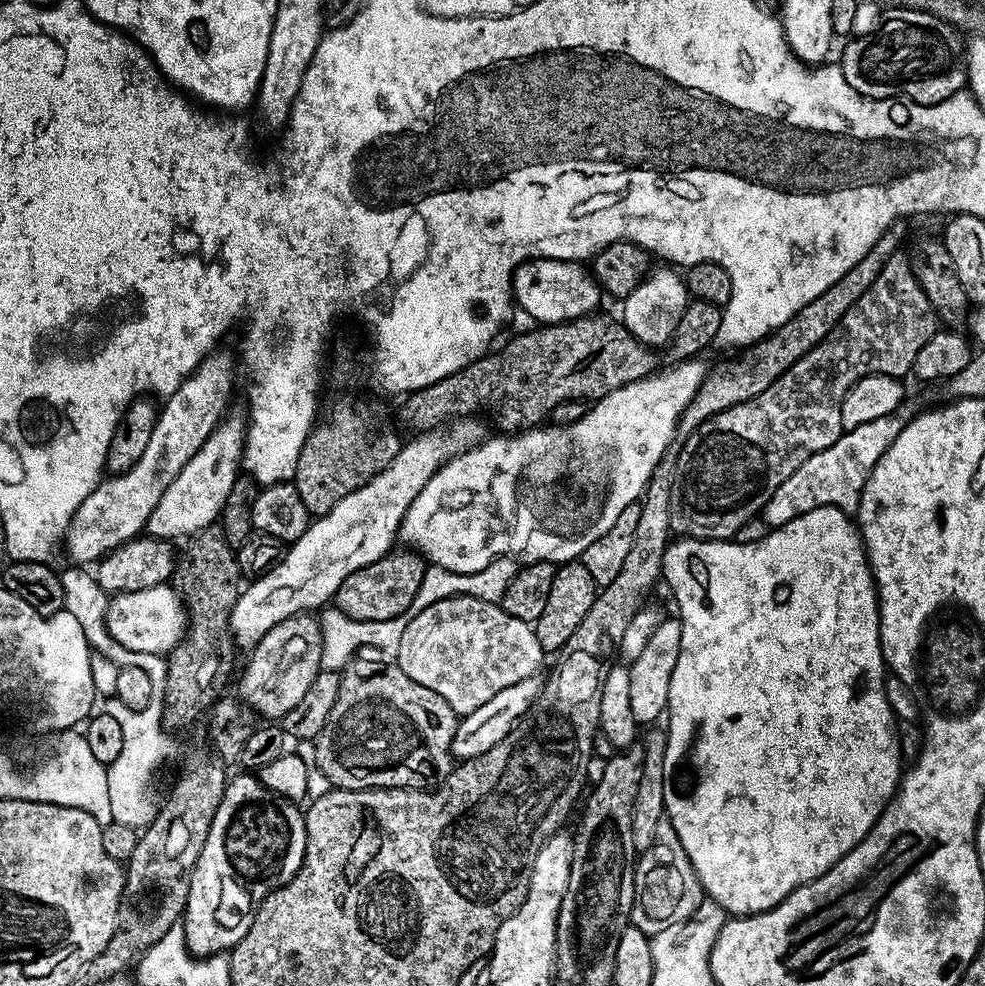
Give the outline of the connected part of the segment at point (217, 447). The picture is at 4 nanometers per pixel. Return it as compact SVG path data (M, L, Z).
M241 407L235 408L212 431L198 454L194 454L194 458L182 466L182 474L178 474L178 478L166 486L166 494L162 494L162 499L158 501L158 506L154 506L154 512L148 519L147 535L170 541L175 541L176 536L191 538L203 528L213 527L219 521L222 506L226 506L226 497L230 495L243 463L246 414Z

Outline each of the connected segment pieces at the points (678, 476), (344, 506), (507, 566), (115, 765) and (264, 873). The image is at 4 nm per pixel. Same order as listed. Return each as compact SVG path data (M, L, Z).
M904 254L892 256L886 262L886 266L882 266L882 274L878 274L878 278L874 278L874 286L870 286L870 290L866 290L866 294L862 294L862 298L858 298L858 302L854 302L854 306L850 306L850 310L846 310L842 322L838 322L838 326L834 326L834 330L830 330L830 334L826 334L826 338L822 342L818 342L818 346L814 346L814 350L810 350L801 360L794 362L794 366L790 366L790 370L786 370L786 374L782 374L782 378L778 378L778 382L774 382L774 386L762 390L762 394L758 394L758 398L750 398L750 402L738 402L738 406L730 406L730 410L722 410L722 414L714 414L709 420L702 422L702 426L698 426L698 430L694 430L694 434L690 434L688 440L679 445L680 457L674 475L673 490L670 492L671 531L677 537L690 540L733 539L744 523L757 519L763 513L766 502L774 494L774 490L778 490L778 486L782 486L782 482L786 482L786 478L790 478L790 474L794 474L794 470L798 470L798 466L802 466L802 462L806 462L806 458L834 446L834 442L838 442L838 438L844 435L846 431L842 426L844 395L859 380L867 376L904 378L905 375L907 377L912 371L912 363L915 356L918 355L918 350L922 350L922 346L926 346L926 342L930 342L930 338L937 331L938 317L935 310L932 309L927 294L916 281L916 275L912 273L909 257Z
M461 418L413 437L409 444L408 441L401 443L400 453L396 455L394 462L390 462L390 466L386 466L386 470L379 472L374 479L363 484L358 490L346 494L346 498L338 501L325 516L315 517L309 523L306 534L302 534L302 538L287 545L286 551L275 566L263 576L255 577L249 583L252 585L249 588L247 585L241 591L238 602L230 614L232 639L241 649L251 650L268 630L277 626L283 619L323 609L335 597L338 586L342 586L342 582L346 582L346 578L350 578L354 570L362 570L362 566L370 566L370 562L378 562L383 556L393 551L398 540L402 518L406 510L410 510L410 502L414 502L414 498L422 494L422 486L430 482L430 478L442 464L484 443L486 433L476 418Z
M497 556L490 562L490 566L478 570L474 574L458 574L435 566L425 567L422 586L418 586L418 594L414 594L414 602L410 602L410 606L402 614L398 614L394 618L386 618L382 622L358 622L354 618L346 618L346 614L342 614L342 610L338 610L334 606L325 607L318 616L322 634L321 669L343 669L344 665L350 663L359 653L356 651L360 647L377 648L381 652L377 653L384 658L395 657L406 626L410 626L410 622L414 618L418 618L418 614L422 614L422 610L426 610L426 606L451 596L473 596L482 598L491 604L499 604L502 594L506 594L506 586L510 586L510 582L514 582L514 574L517 570L517 561L510 556Z
M71 565L72 568L60 572L62 582L63 604L66 612L74 615L81 623L87 636L89 647L99 655L106 656L120 668L145 670L152 684L151 700L145 709L130 710L116 697L105 697L98 710L117 719L122 731L122 751L114 762L107 765L109 783L110 814L112 821L120 822L131 828L142 830L152 823L158 811L158 800L152 794L152 780L158 768L173 754L174 742L171 733L165 728L161 718L165 698L167 661L161 655L146 654L134 651L114 642L104 627L105 612L108 609L109 597L101 588L95 575L85 567Z
M233 775L222 794L218 814L210 822L210 834L206 834L206 846L198 854L198 862L192 871L188 901L184 907L182 927L188 943L188 951L197 958L224 954L243 938L256 913L257 901L252 896L269 896L275 888L281 888L298 874L306 854L306 826L304 812L293 801L277 792L271 792L255 775Z

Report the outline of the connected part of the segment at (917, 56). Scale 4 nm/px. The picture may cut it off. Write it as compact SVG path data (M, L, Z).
M900 8L896 16L881 19L880 25L874 31L865 36L852 36L847 41L838 60L838 66L858 90L858 94L870 96L874 99L886 99L888 97L906 96L916 103L934 104L950 98L956 92L965 91L968 83L968 66L966 63L966 44L955 27L949 24L941 16L935 16L933 12L916 8Z

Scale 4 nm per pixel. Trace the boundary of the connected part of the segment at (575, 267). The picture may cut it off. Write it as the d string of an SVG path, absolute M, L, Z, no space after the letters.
M527 260L519 264L512 273L512 294L517 305L524 307L524 312L537 325L561 324L567 320L576 320L580 316L591 316L597 311L602 297L602 289L591 271L583 263L574 260Z

